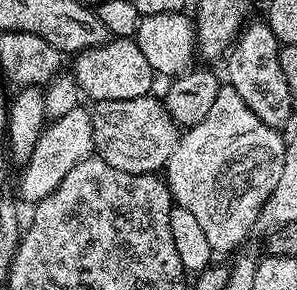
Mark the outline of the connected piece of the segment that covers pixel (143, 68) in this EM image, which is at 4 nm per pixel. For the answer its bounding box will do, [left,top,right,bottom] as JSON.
[72,38,156,103]

